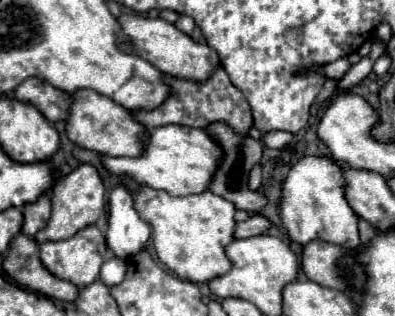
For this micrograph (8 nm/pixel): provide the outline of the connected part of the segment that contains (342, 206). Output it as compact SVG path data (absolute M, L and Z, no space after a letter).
M305 156L297 160L281 184L281 198L277 202L283 228L297 244L305 240L325 240L345 248L357 248L357 214L343 198L343 180L335 162L327 156Z

